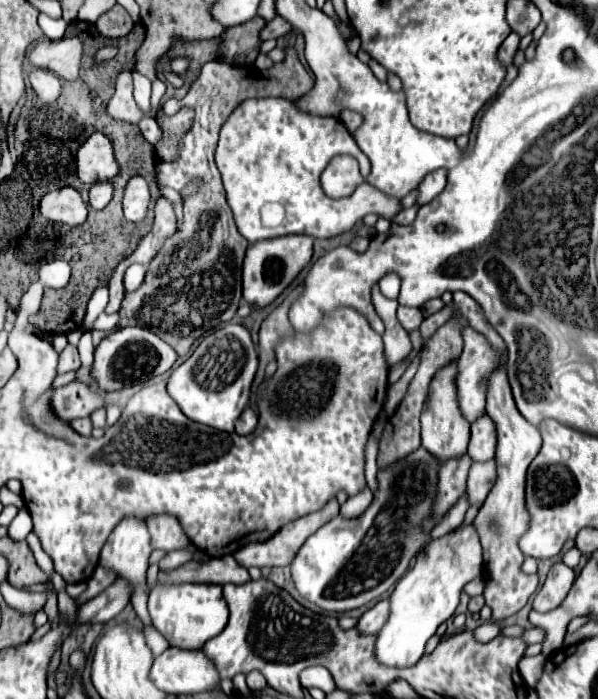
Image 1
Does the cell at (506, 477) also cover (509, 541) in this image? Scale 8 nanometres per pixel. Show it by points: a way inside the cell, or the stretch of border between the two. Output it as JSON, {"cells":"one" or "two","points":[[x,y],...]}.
{"cells":"one","points":[[507,538]]}

